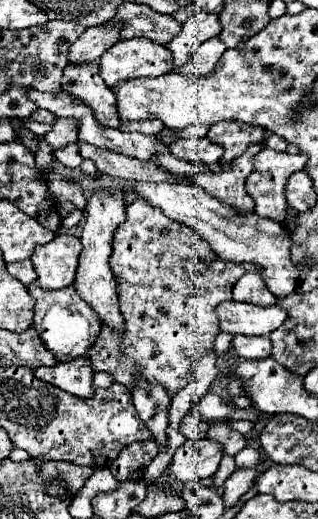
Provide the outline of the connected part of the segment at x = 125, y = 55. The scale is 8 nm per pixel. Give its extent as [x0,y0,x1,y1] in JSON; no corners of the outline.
[100,37,172,87]

